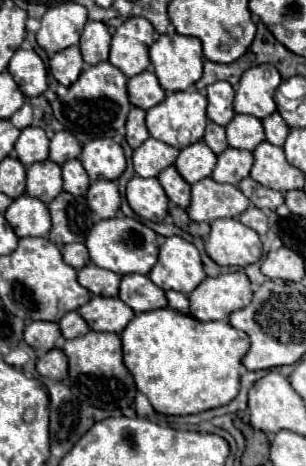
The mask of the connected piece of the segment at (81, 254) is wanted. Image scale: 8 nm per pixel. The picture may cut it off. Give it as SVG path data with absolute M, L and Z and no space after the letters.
M72 243L72 245L64 245L62 247L62 255L64 255L64 261L74 267L74 269L80 269L84 267L86 263L90 263L90 257L88 257L88 249L84 243Z

